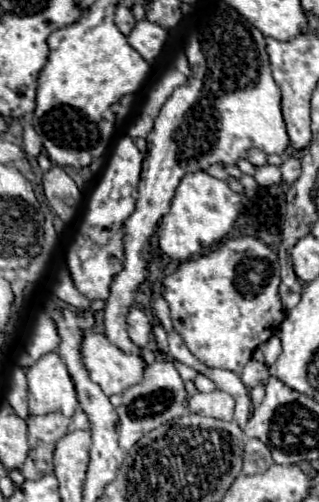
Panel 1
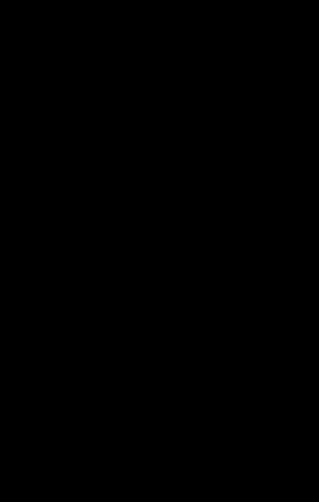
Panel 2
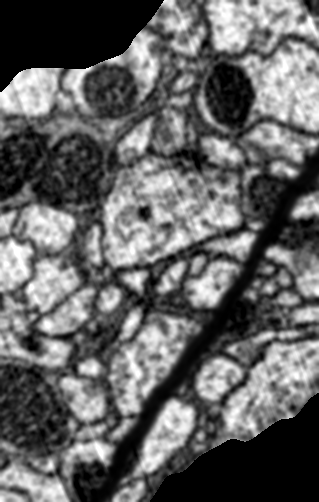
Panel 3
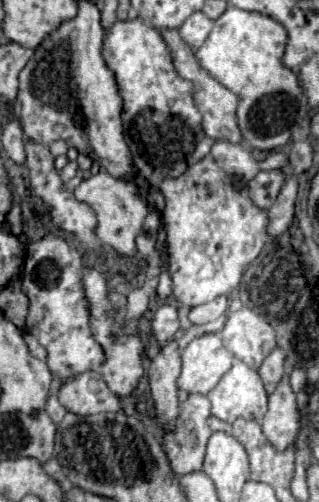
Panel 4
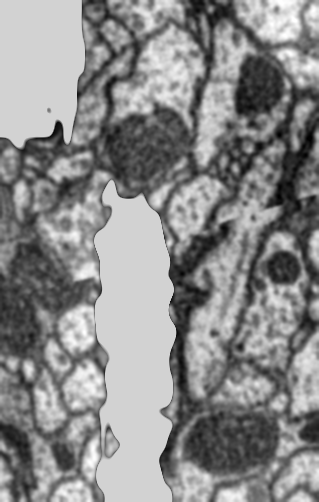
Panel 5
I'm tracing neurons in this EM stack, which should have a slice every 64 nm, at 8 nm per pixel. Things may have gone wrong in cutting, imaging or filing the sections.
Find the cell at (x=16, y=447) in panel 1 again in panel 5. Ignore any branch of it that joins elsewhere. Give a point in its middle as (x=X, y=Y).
(x=51, y=416)

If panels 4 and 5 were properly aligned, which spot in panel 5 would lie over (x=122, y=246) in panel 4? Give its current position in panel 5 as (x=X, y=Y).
(x=205, y=242)

